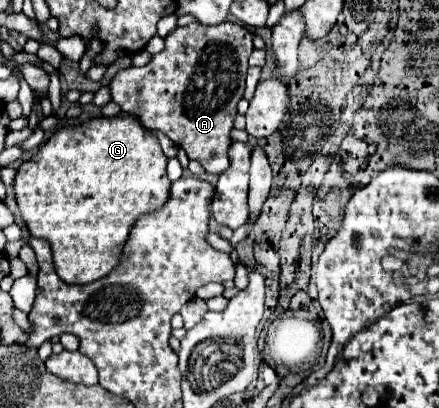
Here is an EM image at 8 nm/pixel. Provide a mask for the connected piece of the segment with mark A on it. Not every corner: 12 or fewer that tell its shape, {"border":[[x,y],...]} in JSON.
{"border":[[191,22],[111,98],[209,174],[229,166],[253,32]]}

